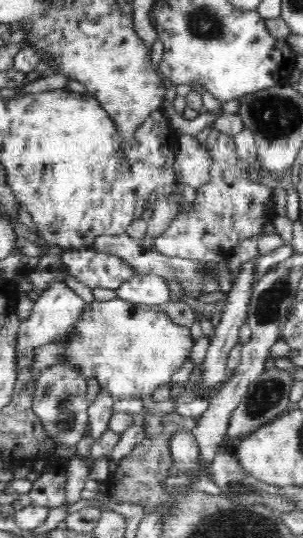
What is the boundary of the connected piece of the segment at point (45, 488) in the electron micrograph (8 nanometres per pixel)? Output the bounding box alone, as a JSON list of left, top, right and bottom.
[28,468,66,509]

